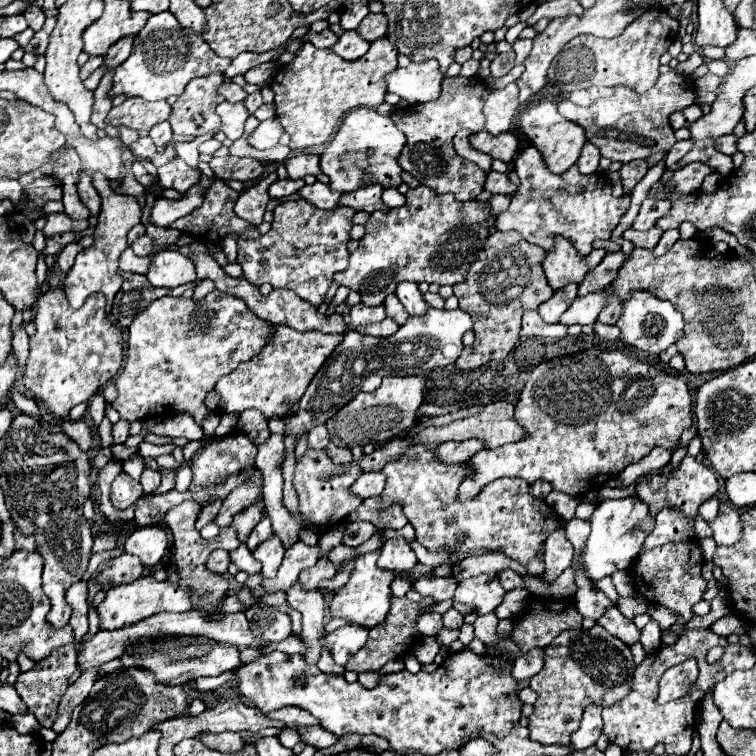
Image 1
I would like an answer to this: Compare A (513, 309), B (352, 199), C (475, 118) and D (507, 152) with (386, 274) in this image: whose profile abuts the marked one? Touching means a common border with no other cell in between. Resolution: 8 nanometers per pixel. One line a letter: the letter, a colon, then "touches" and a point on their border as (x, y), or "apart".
A: touches (472, 263)
B: touches (380, 211)
C: touches (445, 193)
D: apart

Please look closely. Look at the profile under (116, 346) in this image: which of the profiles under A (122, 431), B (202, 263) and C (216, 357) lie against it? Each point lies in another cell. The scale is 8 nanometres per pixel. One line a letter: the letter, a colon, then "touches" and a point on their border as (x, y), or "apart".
A: apart
B: apart
C: touches (119, 369)

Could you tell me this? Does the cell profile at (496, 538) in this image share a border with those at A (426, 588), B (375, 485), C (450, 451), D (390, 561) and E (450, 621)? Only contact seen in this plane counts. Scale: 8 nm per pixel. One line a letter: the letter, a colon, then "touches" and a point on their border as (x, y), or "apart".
A: touches (431, 577)
B: touches (385, 481)
C: touches (448, 462)
D: touches (410, 568)
E: apart

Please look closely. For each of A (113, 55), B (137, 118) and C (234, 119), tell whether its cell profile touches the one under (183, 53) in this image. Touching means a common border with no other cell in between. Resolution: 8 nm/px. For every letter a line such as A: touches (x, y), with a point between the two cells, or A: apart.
A: touches (128, 56)
B: touches (146, 99)
C: apart

